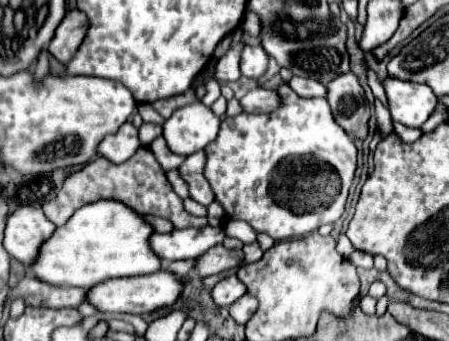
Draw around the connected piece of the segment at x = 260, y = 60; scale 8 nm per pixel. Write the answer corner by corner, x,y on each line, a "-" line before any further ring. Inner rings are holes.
244,45
242,57
240,57
240,69
242,69
244,77
258,79
266,71
266,65
268,65
268,55
260,45
256,45
256,47

